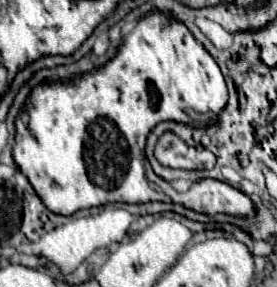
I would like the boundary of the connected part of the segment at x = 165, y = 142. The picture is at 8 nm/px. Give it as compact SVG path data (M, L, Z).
M165 132L157 146L155 156L163 166L169 168L183 168L183 170L203 170L213 168L215 156L213 154L199 154L197 148L187 146L181 138L177 138L173 132Z

